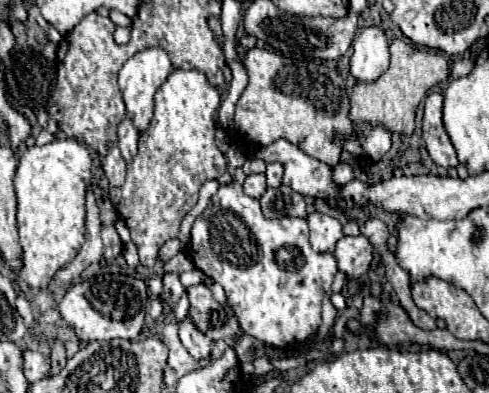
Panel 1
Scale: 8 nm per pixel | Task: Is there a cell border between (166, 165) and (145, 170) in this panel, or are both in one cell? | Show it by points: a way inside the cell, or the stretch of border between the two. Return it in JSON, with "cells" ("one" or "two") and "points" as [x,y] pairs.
{"cells":"one","points":[[154,173]]}

